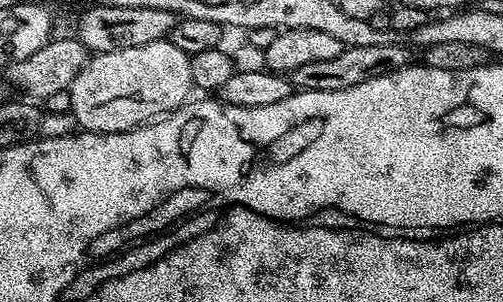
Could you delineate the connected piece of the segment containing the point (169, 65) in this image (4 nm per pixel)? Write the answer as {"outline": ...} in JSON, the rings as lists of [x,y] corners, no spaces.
{"outline":[[[167,38],[148,42],[148,46],[91,55],[70,87],[70,111],[78,119],[79,129],[87,132],[127,132],[181,108],[191,99],[190,92],[190,57]]]}

